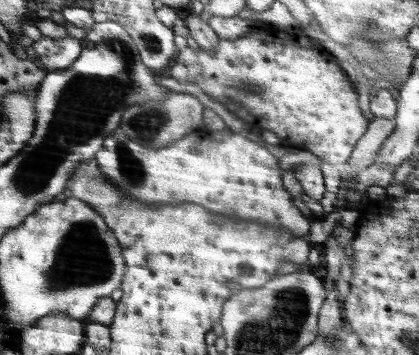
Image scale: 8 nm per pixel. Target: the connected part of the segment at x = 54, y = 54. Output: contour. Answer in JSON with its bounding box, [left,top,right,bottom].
[31,35,85,72]

